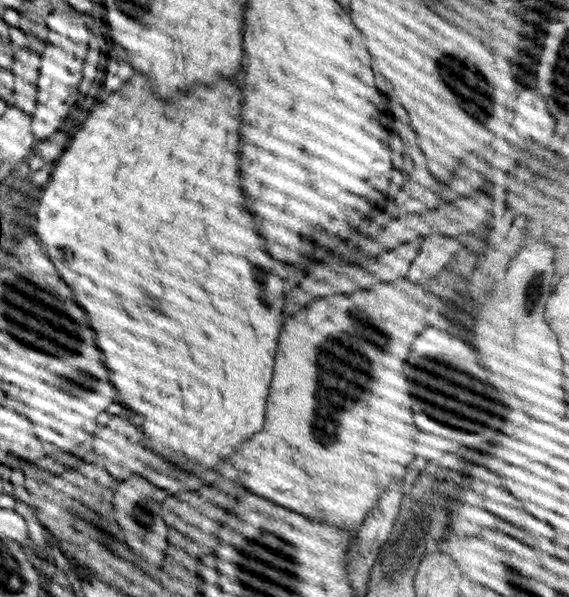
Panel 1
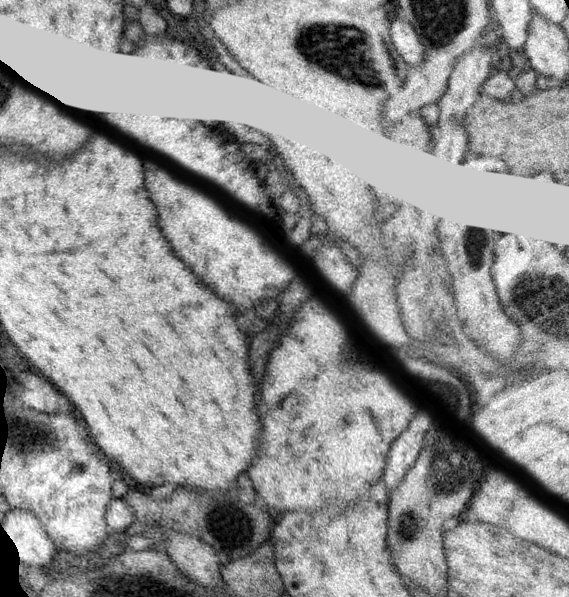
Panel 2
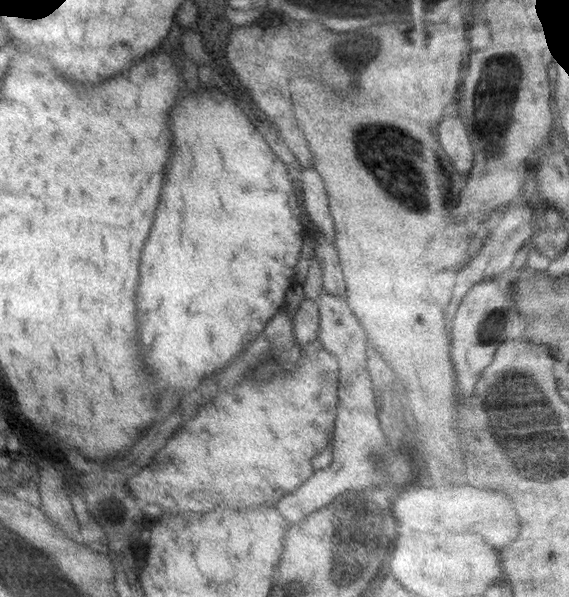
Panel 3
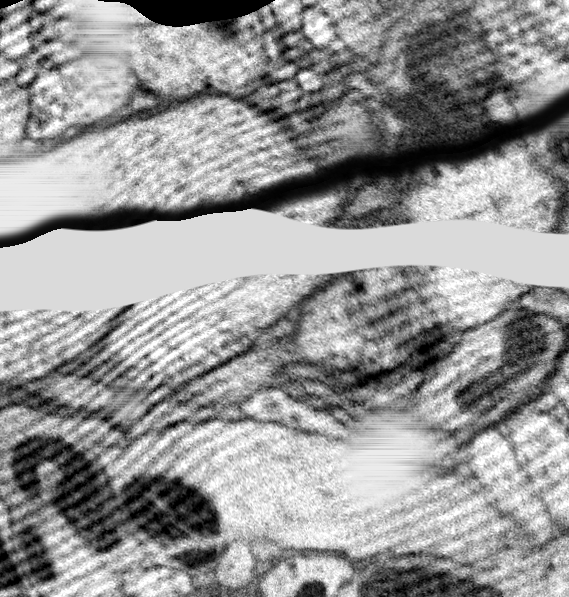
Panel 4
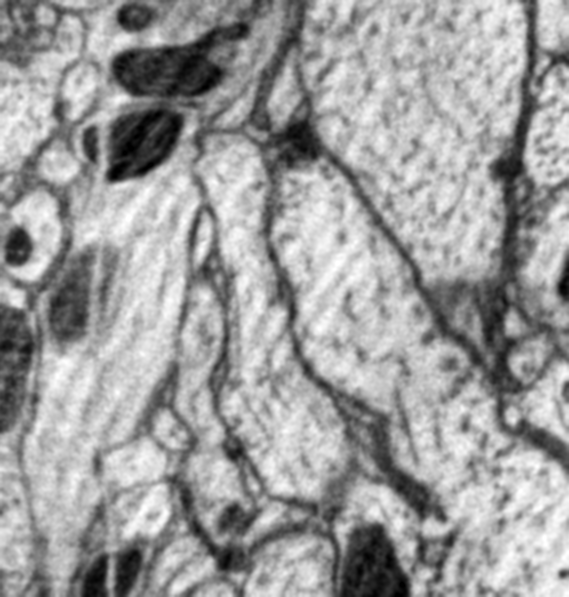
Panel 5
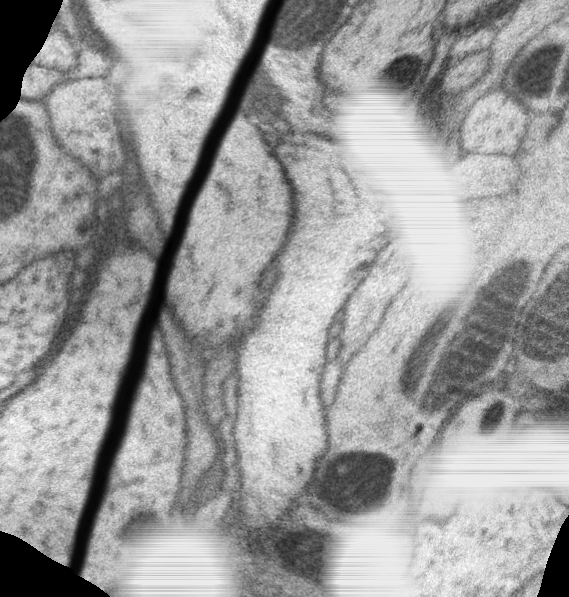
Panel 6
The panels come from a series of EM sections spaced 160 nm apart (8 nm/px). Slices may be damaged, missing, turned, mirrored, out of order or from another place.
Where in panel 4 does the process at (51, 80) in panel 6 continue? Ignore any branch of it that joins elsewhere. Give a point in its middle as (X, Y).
(287, 7)

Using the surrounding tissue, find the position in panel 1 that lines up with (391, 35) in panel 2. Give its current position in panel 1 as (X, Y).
(517, 95)

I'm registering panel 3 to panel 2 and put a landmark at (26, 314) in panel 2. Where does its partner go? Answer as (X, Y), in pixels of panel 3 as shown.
(0, 253)

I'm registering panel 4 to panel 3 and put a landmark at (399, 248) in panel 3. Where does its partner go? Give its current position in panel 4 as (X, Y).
(231, 488)

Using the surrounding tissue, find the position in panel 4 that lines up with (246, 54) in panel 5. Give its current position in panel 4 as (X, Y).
(45, 448)

